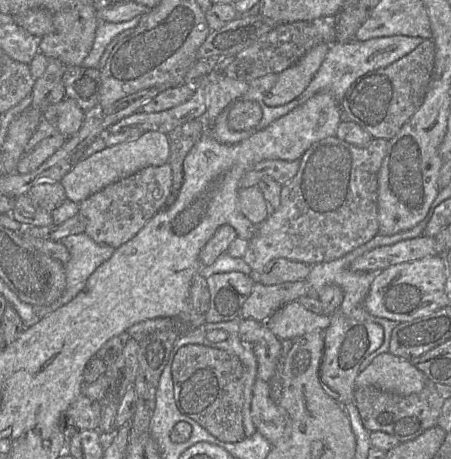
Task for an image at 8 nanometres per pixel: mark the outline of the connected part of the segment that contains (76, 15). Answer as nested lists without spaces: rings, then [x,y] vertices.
[[[76,5],[52,13],[54,30],[40,39],[39,52],[65,65],[81,67],[95,39],[97,9],[97,5]]]

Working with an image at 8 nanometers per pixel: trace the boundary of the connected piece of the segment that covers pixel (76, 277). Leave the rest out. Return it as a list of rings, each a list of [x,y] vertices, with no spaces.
[[[84,233],[68,236],[60,242],[70,253],[70,259],[64,264],[65,290],[61,297],[50,305],[32,306],[32,316],[23,321],[24,328],[34,325],[44,316],[70,302],[85,287],[90,275],[108,260],[115,250],[112,246],[95,242]]]

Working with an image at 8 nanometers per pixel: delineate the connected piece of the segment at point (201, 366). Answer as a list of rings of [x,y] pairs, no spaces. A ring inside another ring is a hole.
[[[186,345],[181,347],[175,354],[171,372],[174,399],[181,413],[196,421],[219,441],[236,443],[246,438],[242,415],[244,405],[244,366],[236,355],[203,345]]]

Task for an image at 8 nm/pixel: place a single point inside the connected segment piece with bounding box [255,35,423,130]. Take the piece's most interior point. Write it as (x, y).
(346, 62)

